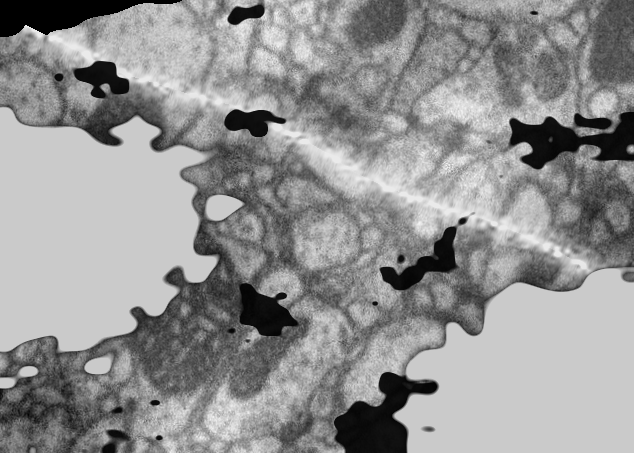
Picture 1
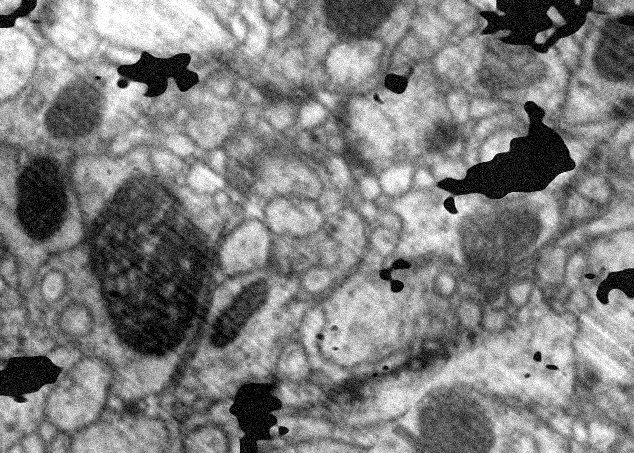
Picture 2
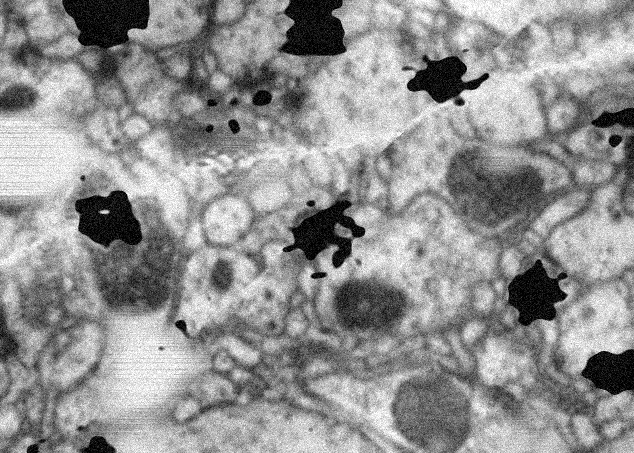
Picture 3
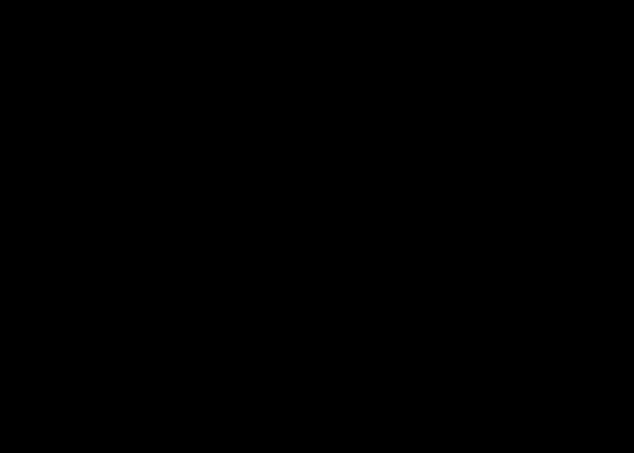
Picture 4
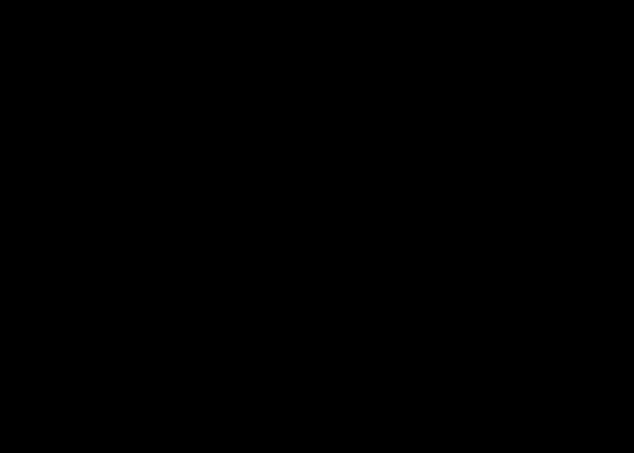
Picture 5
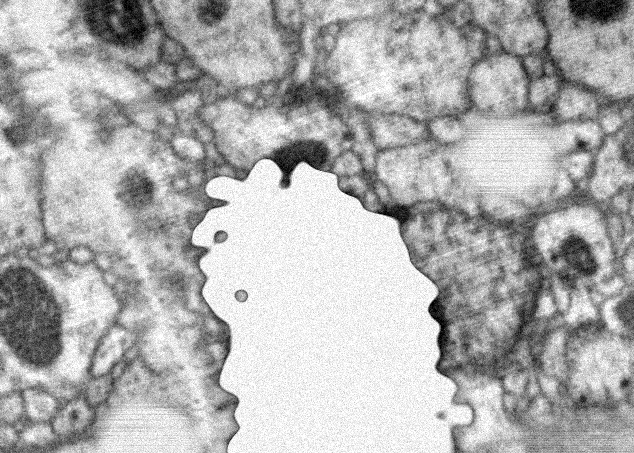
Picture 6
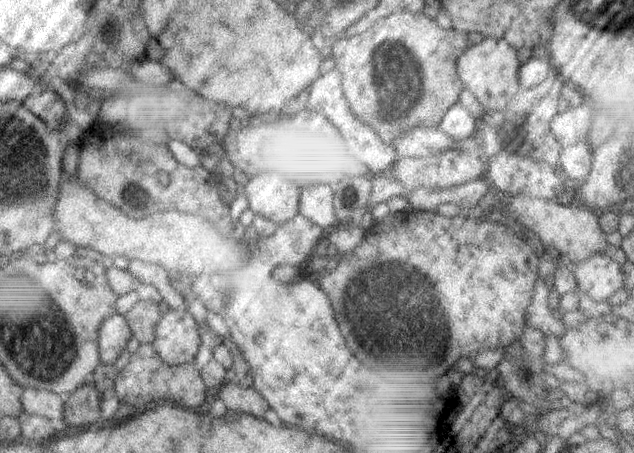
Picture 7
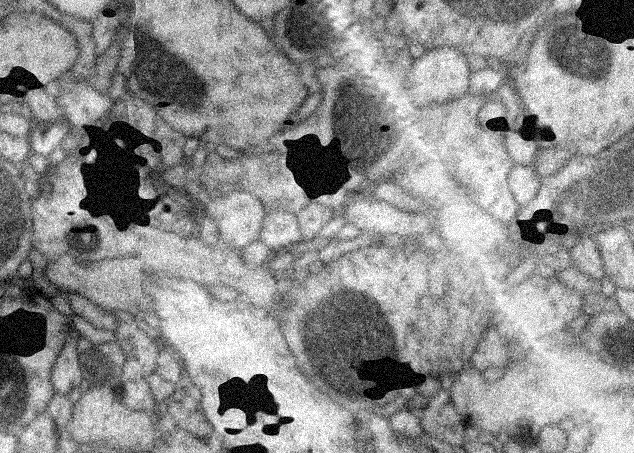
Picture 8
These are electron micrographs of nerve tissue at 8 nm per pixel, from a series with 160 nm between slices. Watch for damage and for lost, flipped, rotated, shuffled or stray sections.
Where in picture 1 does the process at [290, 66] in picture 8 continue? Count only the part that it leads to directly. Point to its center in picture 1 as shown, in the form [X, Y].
[150, 39]

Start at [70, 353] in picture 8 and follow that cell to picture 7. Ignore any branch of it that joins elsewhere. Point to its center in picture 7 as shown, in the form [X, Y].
[113, 334]

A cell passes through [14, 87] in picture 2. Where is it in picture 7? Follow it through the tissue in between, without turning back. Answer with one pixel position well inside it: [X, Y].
[31, 13]

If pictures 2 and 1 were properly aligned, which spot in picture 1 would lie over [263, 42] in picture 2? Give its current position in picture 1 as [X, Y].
[275, 71]

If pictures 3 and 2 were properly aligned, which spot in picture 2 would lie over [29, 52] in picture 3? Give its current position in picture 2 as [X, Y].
[65, 73]

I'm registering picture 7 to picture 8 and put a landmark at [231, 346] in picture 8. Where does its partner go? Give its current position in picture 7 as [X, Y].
[284, 322]

